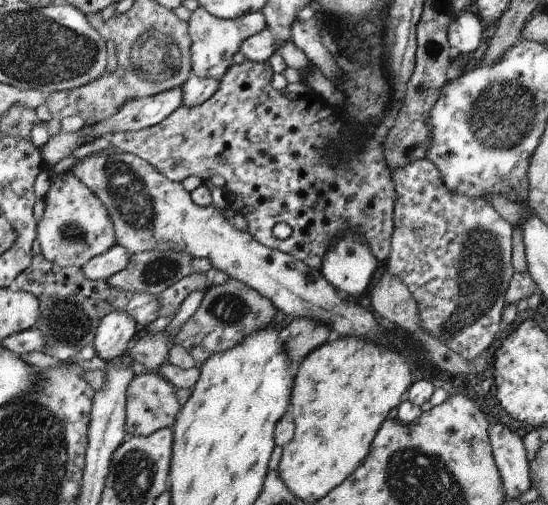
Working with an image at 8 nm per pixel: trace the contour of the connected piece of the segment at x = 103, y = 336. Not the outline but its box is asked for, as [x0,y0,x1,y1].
[93,313,141,361]

